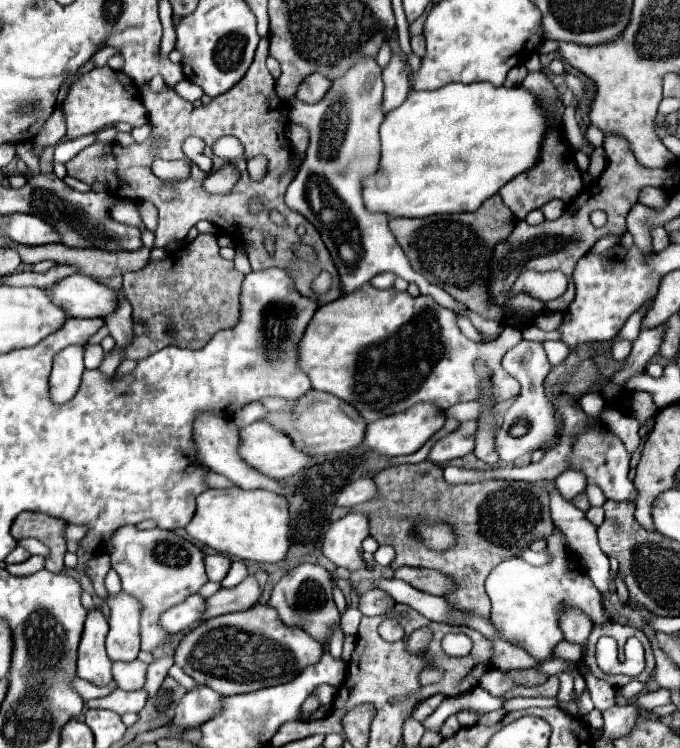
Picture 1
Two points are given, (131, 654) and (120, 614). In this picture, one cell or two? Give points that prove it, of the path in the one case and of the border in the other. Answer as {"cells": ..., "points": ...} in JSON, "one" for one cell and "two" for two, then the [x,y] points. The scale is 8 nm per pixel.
{"cells":"one","points":[[126,635]]}

